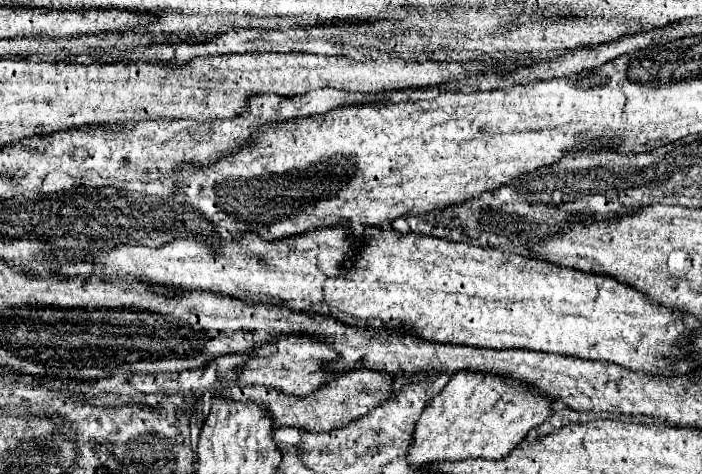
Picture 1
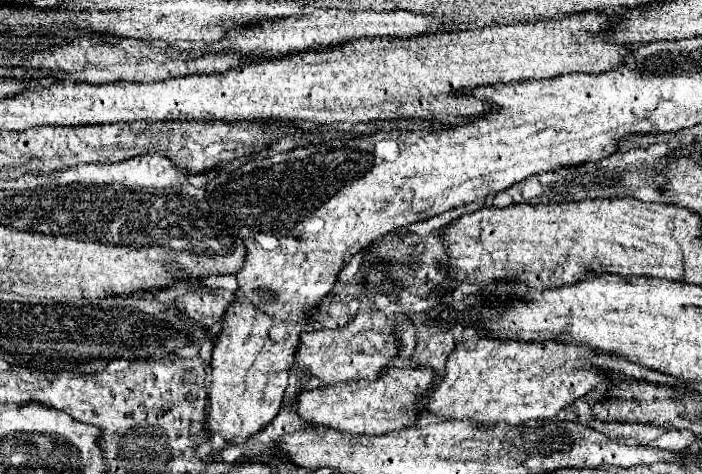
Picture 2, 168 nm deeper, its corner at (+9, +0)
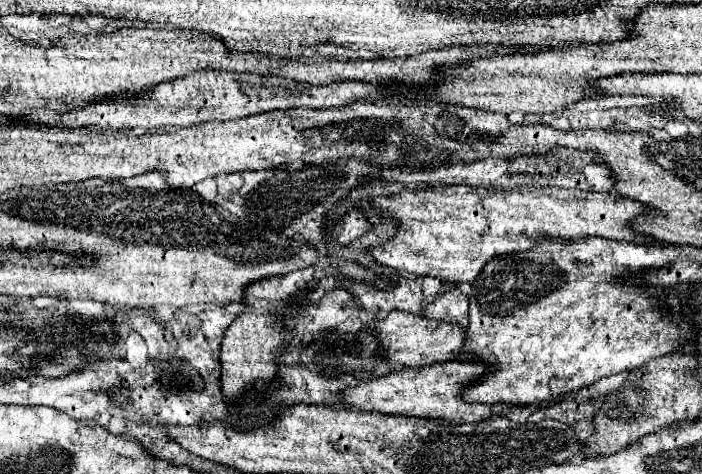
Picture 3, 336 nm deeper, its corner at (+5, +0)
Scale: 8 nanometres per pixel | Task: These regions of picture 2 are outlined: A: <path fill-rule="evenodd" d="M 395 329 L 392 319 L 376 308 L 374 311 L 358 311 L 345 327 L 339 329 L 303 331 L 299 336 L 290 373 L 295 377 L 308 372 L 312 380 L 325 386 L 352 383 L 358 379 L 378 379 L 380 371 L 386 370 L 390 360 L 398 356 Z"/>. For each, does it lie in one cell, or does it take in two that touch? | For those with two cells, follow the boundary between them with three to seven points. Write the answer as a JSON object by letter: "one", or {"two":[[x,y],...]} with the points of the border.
{"A":"one"}

